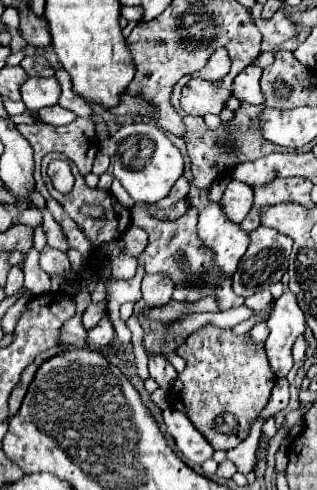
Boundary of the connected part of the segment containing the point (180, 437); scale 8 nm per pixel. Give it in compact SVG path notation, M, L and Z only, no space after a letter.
M166 408L164 410L164 422L168 426L168 432L172 434L178 450L192 462L202 464L204 460L212 458L214 450L210 448L210 444L206 442L206 438L192 426L192 422L188 420L188 416L184 416L184 412Z

